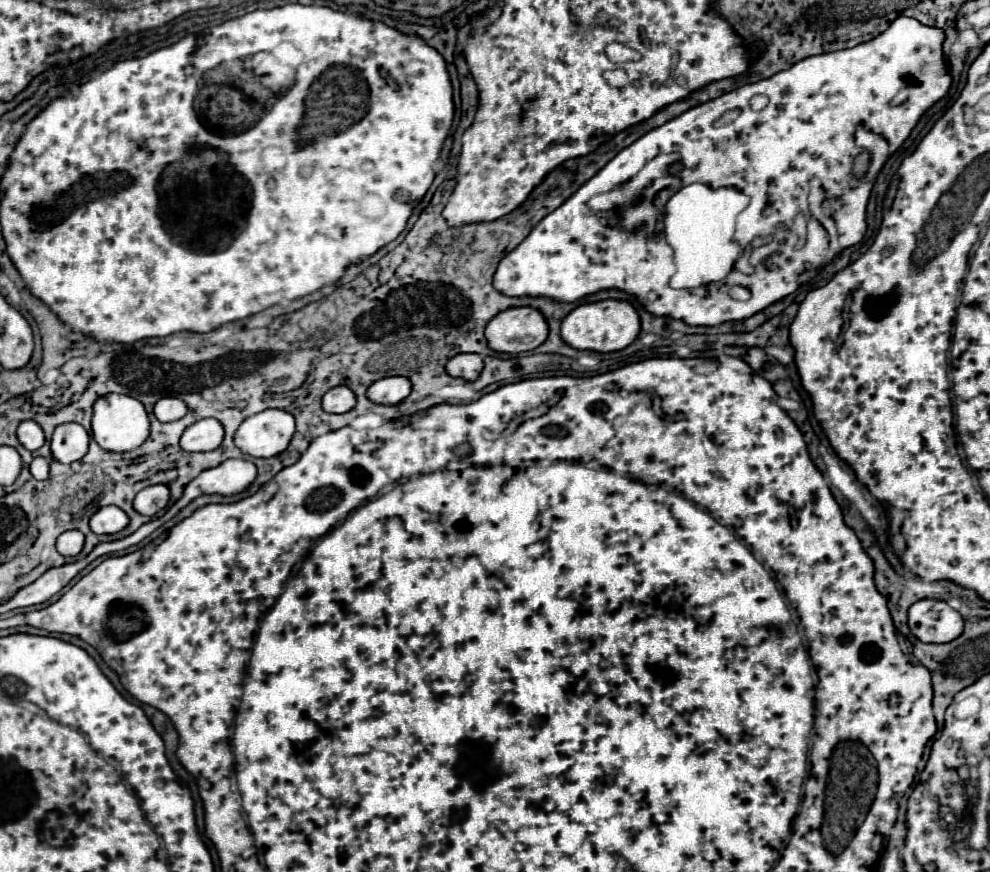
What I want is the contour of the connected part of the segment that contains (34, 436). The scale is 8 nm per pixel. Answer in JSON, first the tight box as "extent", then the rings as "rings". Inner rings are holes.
{"extent":[17,420,45,450],"rings":[[[25,420],[23,424],[19,424],[19,430],[17,430],[17,436],[19,436],[19,442],[27,448],[27,450],[39,450],[43,444],[45,444],[45,434],[43,430],[39,428],[37,422],[33,420]]]}

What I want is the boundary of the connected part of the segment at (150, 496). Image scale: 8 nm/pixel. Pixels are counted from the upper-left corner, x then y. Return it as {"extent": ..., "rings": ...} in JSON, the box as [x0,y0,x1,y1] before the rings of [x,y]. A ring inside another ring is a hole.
{"extent":[135,484,169,516],"rings":[[[163,484],[157,486],[149,486],[145,490],[141,490],[135,496],[135,510],[143,516],[155,516],[157,512],[161,512],[165,506],[169,504],[169,488]]]}

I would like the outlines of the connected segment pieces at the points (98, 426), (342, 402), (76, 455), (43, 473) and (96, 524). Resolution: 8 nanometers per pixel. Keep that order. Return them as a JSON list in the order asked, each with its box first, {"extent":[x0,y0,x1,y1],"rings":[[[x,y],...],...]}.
[{"extent":[93,394,149,452],"rings":[[[107,394],[93,406],[93,438],[107,452],[131,452],[149,438],[149,416],[145,406],[125,394]]]},{"extent":[323,386,355,414],"rings":[[[347,386],[331,388],[323,396],[323,410],[329,414],[343,414],[355,406],[355,394]]]},{"extent":[51,424,89,464],"rings":[[[61,424],[55,428],[51,438],[51,452],[61,464],[71,464],[81,460],[89,448],[89,434],[81,424]]]},{"extent":[29,458,49,480],"rings":[[[35,458],[29,466],[35,480],[47,480],[49,478],[49,460],[47,458]]]},{"extent":[89,506,129,534],"rings":[[[115,506],[101,508],[99,512],[95,512],[95,516],[89,522],[95,534],[115,534],[115,532],[121,532],[127,524],[129,524],[129,516]]]}]

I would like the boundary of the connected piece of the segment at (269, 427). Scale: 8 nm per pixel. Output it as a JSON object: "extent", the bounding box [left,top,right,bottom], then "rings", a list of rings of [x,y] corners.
{"extent":[235,410,295,458],"rings":[[[263,410],[243,420],[235,432],[235,444],[253,458],[281,454],[295,434],[295,418],[285,410]]]}

